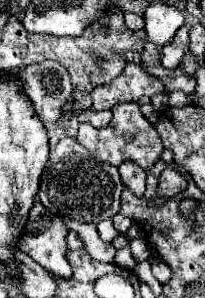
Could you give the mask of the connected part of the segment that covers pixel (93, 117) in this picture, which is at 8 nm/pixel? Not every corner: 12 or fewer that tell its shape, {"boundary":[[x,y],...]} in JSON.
{"boundary":[[84,110],[80,122],[94,128],[106,126],[112,118],[110,110],[102,112]]}

